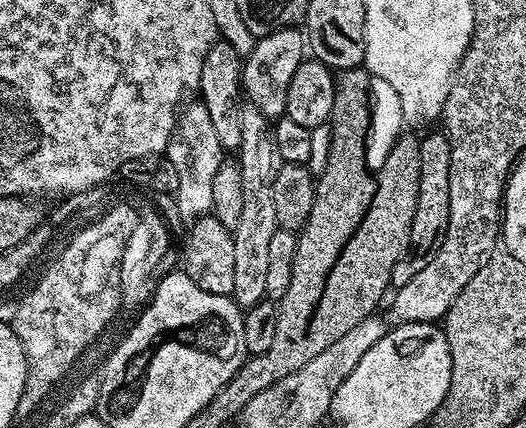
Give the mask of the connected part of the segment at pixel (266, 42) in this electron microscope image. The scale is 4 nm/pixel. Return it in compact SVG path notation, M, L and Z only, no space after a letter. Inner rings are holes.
M285 27L270 35L258 38L255 49L244 56L241 68L241 86L246 100L253 102L252 110L258 115L265 115L276 121L285 115L287 109L287 91L291 89L291 79L295 77L295 69L307 58L307 39L300 35L297 27Z

